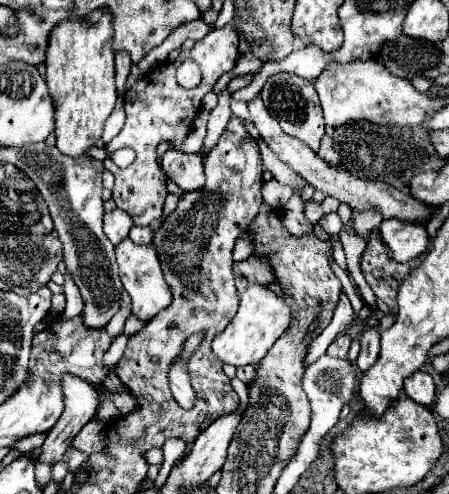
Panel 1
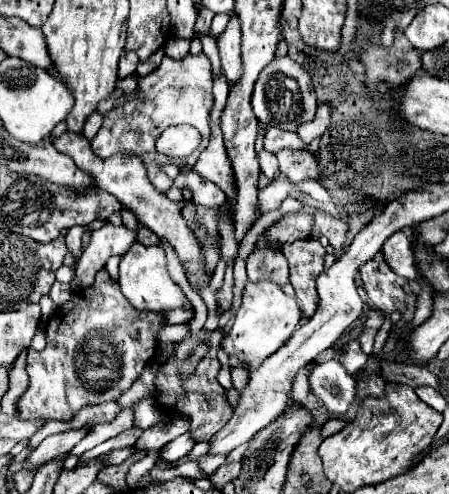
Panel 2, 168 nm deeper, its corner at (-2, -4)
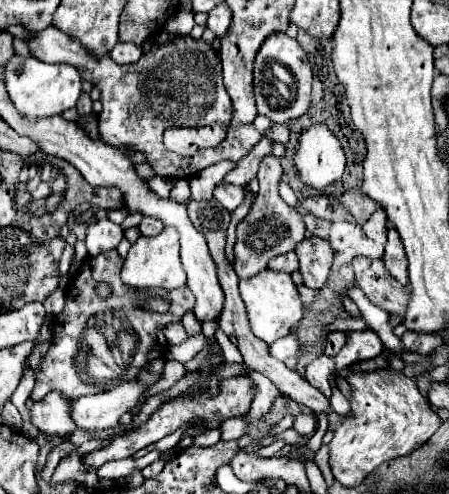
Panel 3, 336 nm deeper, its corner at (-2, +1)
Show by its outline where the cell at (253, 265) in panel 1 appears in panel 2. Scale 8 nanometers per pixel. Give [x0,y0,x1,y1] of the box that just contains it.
[248,250,288,286]

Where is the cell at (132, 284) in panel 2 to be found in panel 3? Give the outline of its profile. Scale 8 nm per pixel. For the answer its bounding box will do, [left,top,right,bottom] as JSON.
[122,229,186,291]

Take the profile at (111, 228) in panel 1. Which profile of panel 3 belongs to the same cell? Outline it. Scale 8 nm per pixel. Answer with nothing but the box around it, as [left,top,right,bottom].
[86,218,124,257]

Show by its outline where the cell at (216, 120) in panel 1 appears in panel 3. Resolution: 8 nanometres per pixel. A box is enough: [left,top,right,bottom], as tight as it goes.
[206,3,232,37]

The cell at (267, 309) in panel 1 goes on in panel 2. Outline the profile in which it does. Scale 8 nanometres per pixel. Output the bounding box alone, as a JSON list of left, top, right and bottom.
[222,282,302,362]

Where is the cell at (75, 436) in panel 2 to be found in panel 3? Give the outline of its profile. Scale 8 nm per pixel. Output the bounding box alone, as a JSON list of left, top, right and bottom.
[72,379,146,431]

